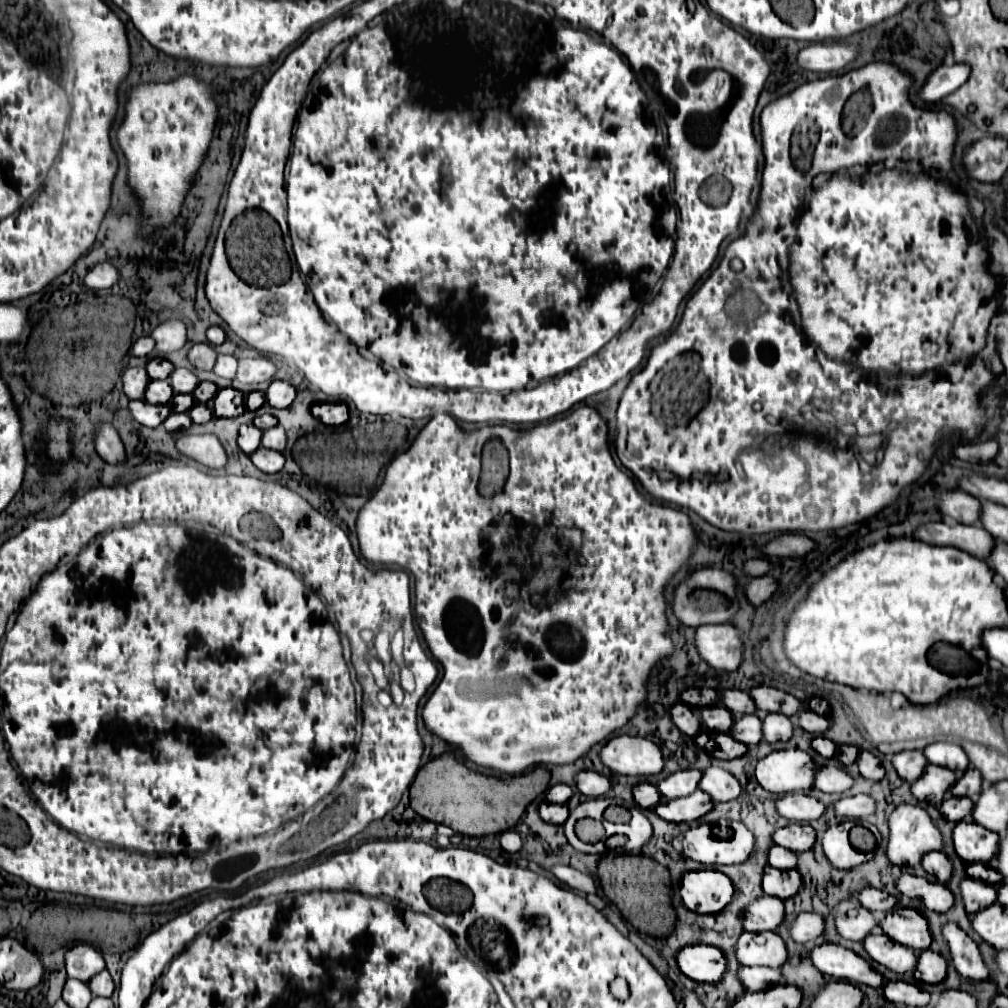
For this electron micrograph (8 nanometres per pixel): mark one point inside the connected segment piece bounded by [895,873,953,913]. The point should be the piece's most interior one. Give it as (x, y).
(935, 896)

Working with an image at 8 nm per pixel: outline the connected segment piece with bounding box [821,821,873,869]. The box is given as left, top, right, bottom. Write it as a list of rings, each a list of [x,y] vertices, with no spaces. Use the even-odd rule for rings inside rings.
[[[851,821],[847,823],[839,823],[839,825],[831,825],[821,843],[823,843],[823,851],[827,855],[827,859],[839,867],[839,869],[851,869],[851,867],[857,867],[861,863],[865,863],[867,859],[873,857],[873,853],[861,853],[857,849],[851,847],[849,843],[849,829],[853,827]]]

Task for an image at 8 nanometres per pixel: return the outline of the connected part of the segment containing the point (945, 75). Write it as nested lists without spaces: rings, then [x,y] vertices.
[[[943,65],[927,77],[917,95],[923,103],[937,103],[955,89],[959,89],[967,79],[969,79],[967,65]]]

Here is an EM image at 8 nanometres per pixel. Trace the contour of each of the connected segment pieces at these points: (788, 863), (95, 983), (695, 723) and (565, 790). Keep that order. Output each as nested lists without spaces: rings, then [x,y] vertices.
[[[773,845],[769,849],[767,861],[775,869],[793,869],[795,863],[797,863],[797,855],[793,851],[789,851],[789,849],[783,849],[781,845]]]
[[[101,971],[99,975],[95,975],[95,979],[89,981],[89,989],[93,995],[101,995],[101,997],[111,997],[113,995],[113,979],[109,975],[109,971]]]
[[[675,703],[669,713],[671,713],[671,721],[675,723],[675,727],[677,727],[681,733],[693,737],[693,735],[697,735],[697,733],[701,731],[699,715],[697,715],[697,713],[693,715],[693,709],[691,709],[689,705],[685,705],[685,703]]]
[[[565,783],[553,785],[553,787],[545,793],[545,799],[551,801],[551,803],[567,803],[569,797],[571,797],[571,787],[565,785]]]

